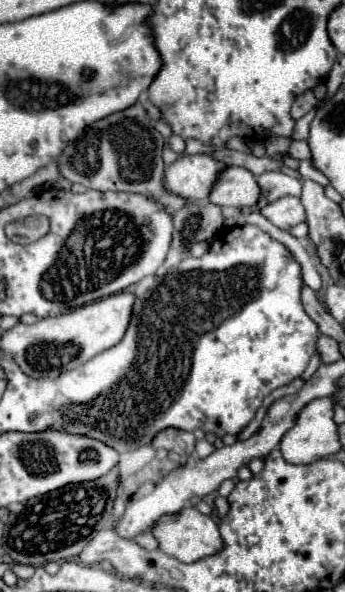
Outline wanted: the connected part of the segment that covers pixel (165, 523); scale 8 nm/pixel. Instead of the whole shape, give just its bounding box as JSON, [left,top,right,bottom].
[152,507,224,563]

